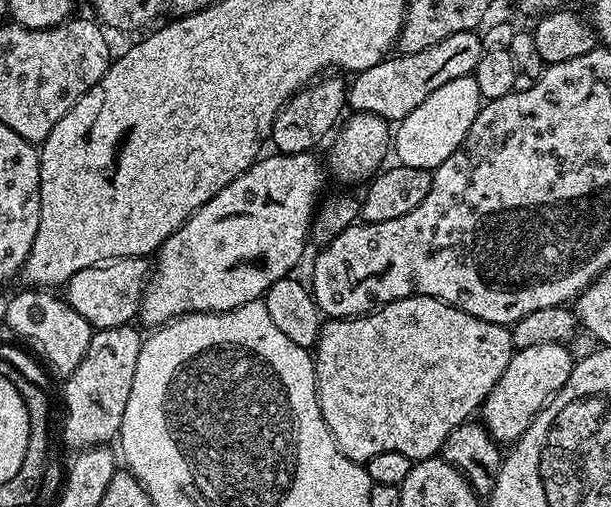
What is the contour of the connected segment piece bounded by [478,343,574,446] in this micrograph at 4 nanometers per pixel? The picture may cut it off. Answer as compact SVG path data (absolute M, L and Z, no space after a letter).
M567 343L515 349L506 370L502 370L502 378L494 382L494 390L490 390L478 409L479 419L487 428L489 436L504 446L516 441L528 429L530 422L534 422L544 405L554 398L554 394L566 386L573 363L573 349Z

